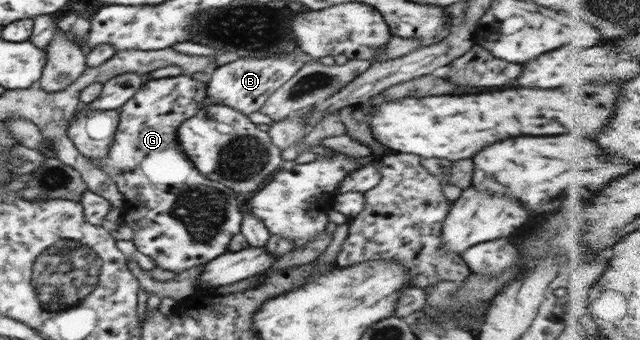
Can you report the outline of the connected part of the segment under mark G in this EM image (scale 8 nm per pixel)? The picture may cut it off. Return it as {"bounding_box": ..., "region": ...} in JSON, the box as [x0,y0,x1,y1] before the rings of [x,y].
{"bounding_box":[88,75,243,273],"region":[[[189,75],[147,78],[136,94],[120,107],[117,131],[107,157],[104,160],[88,159],[96,169],[104,171],[124,195],[122,220],[136,231],[133,239],[136,248],[149,256],[156,267],[170,272],[179,273],[209,263],[226,253],[232,236],[241,233],[243,200],[224,184],[200,175],[176,138],[178,127],[207,103],[206,89],[203,82]]]}

